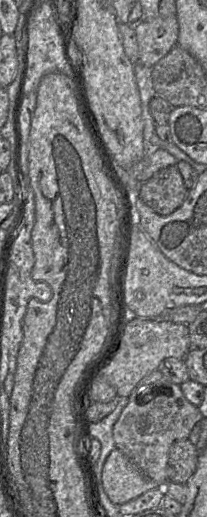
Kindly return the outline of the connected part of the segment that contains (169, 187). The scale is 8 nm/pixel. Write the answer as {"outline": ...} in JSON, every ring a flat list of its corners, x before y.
{"outline":[[177,165,156,172,139,186,138,200,155,213,167,216,184,202,189,190]]}

